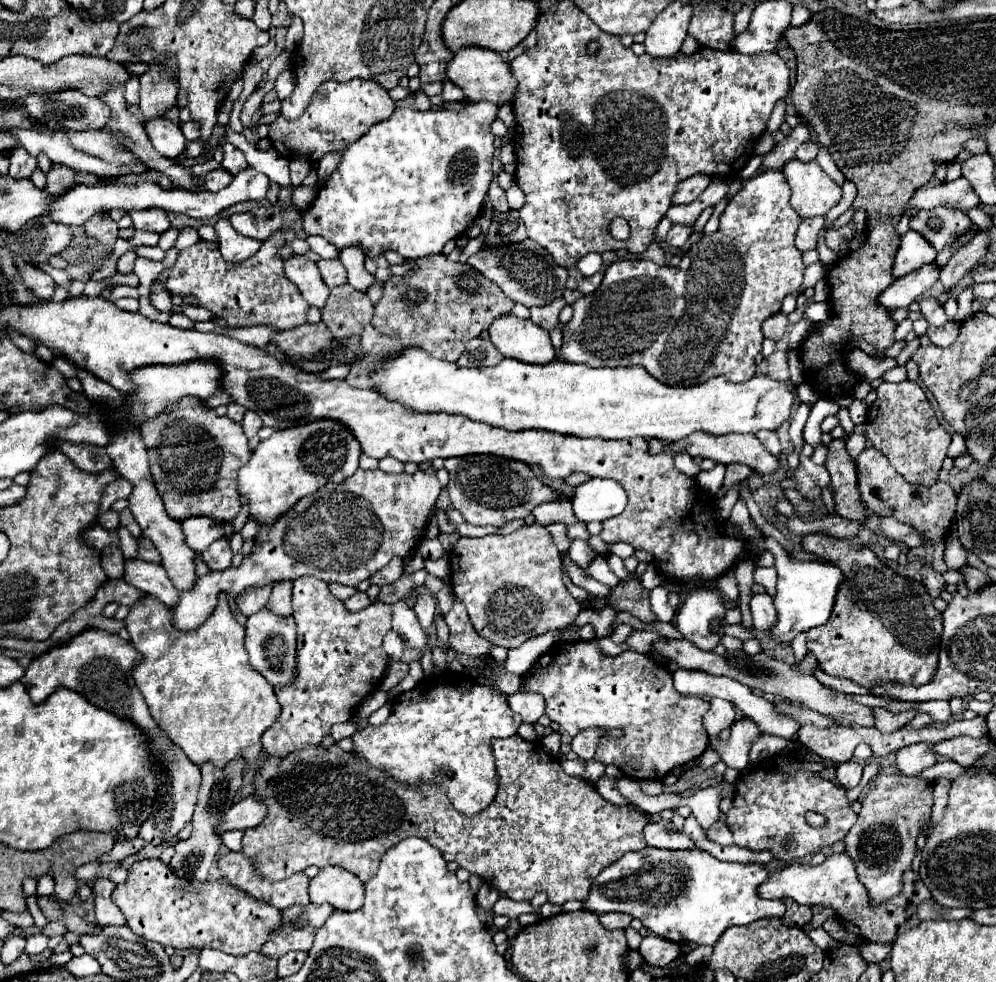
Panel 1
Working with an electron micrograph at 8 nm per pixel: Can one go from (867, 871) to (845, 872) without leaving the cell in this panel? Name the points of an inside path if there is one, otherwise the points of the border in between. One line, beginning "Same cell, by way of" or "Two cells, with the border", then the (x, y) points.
Two cells, with the border (844, 852), (854, 861), (858, 878), (868, 891), (871, 905), (883, 904), (888, 902), (891, 897), (897, 896), (903, 888), (904, 874), (911, 871)

